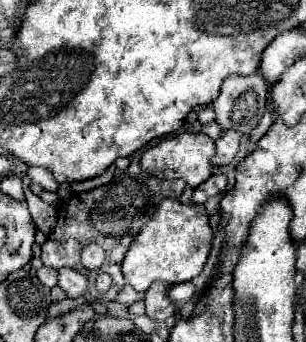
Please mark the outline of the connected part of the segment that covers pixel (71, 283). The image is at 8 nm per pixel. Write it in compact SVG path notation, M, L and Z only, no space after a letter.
M60 268L58 270L58 286L66 292L68 298L78 298L88 288L88 278L72 268Z

